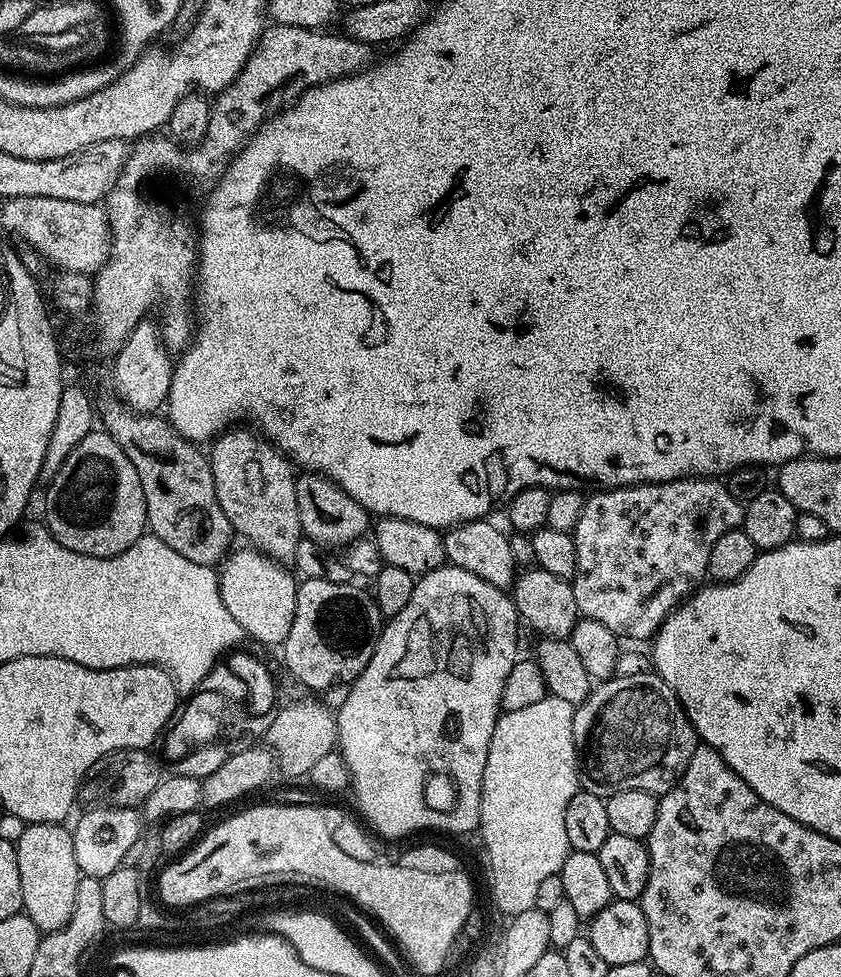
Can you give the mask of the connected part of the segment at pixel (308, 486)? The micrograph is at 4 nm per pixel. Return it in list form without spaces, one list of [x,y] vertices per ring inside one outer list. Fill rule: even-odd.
[[[305,471],[296,477],[296,493],[298,494],[300,531],[307,539],[313,540],[320,547],[344,550],[355,540],[363,540],[369,535],[370,514],[368,511],[354,498],[350,498],[350,494],[346,494],[346,490],[342,490],[342,486],[335,484],[330,477],[321,476],[319,472]]]

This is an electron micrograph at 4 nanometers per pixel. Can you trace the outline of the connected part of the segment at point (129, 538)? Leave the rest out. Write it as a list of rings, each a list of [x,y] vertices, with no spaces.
[[[94,430],[67,456],[46,492],[45,525],[66,550],[94,558],[122,554],[147,531],[144,490],[130,458],[104,430]]]

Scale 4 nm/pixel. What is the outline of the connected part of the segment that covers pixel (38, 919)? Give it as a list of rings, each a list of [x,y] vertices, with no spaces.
[[[63,823],[27,825],[18,838],[18,874],[22,874],[23,915],[30,917],[41,934],[57,932],[74,914],[74,893],[78,891],[81,870],[74,858],[74,838]]]

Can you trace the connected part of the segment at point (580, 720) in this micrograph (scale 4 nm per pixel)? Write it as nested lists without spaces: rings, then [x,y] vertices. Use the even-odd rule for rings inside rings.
[[[655,671],[629,676],[615,675],[575,705],[572,714],[572,733],[576,747],[576,763],[580,770],[580,788],[590,794],[605,798],[622,790],[646,790],[657,798],[670,791],[682,778],[690,757],[698,743],[698,737],[682,702],[670,690],[670,686]]]

